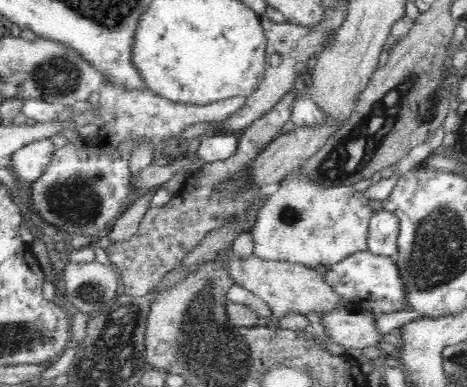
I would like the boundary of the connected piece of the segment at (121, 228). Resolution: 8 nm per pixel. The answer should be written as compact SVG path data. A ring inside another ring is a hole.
M146 191L138 194L136 200L112 222L112 224L114 223L112 230L106 233L111 242L126 240L139 230L142 219L146 216L147 210L150 210L155 193L154 191Z

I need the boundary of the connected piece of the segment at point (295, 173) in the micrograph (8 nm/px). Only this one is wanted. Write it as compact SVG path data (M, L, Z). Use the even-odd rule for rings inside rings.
M304 164L291 169L272 195L256 210L251 229L253 255L265 261L286 261L309 267L330 265L369 250L369 226L375 212L354 185L322 184Z

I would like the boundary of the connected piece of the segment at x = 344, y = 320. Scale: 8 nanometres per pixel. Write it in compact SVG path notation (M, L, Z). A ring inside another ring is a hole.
M332 311L322 316L322 324L327 334L350 352L384 341L384 334L378 330L374 312Z

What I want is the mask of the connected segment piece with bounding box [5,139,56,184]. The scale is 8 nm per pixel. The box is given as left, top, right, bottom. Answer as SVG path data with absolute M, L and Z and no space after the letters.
M52 139L32 142L16 150L5 165L12 168L17 179L32 184L46 172L55 151Z

